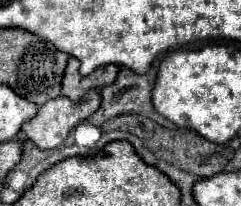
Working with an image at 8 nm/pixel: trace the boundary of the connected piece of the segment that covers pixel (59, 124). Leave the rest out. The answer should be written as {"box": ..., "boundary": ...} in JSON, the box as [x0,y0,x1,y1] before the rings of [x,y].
{"box":[22,91,100,149],"boundary":[[[88,91],[80,101],[70,101],[68,97],[52,99],[38,109],[38,115],[24,123],[22,131],[40,149],[60,147],[68,133],[82,121],[86,121],[100,107],[98,91]]]}

